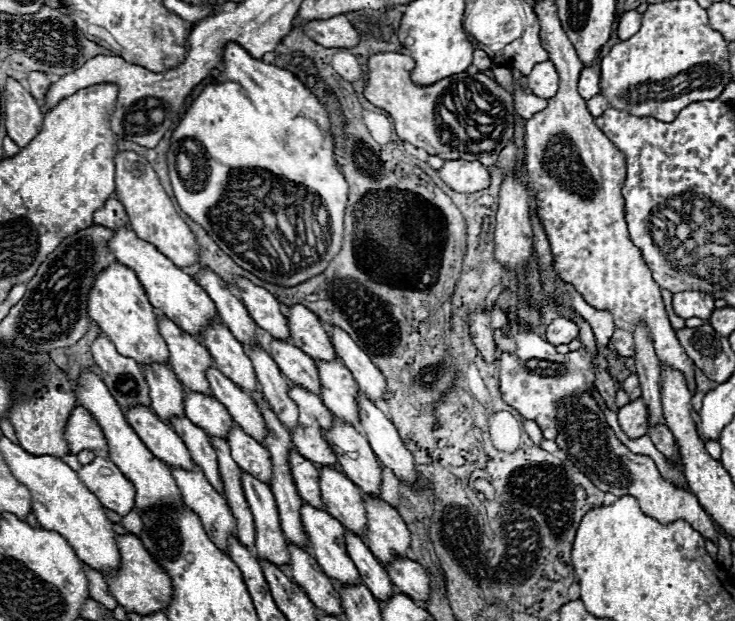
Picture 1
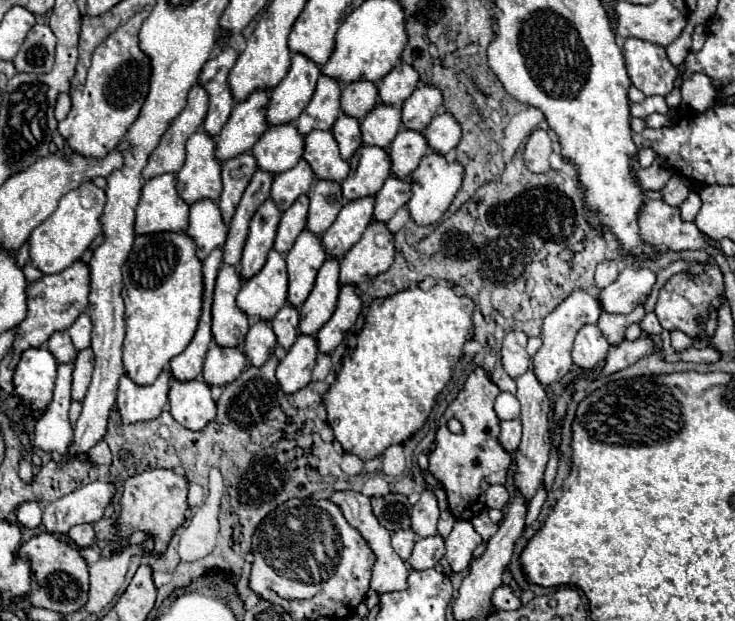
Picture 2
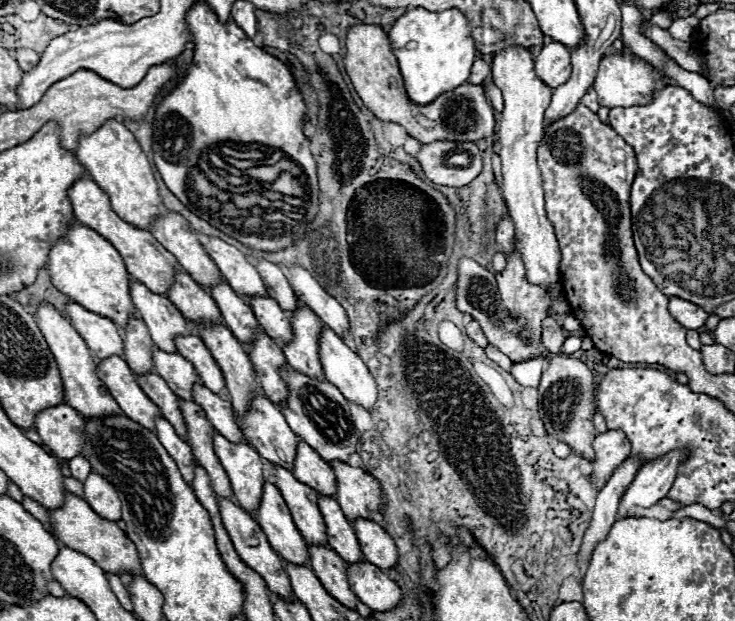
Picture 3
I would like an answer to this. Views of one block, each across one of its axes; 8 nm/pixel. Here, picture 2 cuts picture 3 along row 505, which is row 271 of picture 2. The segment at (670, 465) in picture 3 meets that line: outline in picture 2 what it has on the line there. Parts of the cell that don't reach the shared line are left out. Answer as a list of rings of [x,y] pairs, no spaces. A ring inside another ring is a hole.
[[[624,268],[618,280],[602,288],[598,300],[604,312],[610,314],[630,314],[636,306],[644,304],[656,284],[656,274],[650,268]]]

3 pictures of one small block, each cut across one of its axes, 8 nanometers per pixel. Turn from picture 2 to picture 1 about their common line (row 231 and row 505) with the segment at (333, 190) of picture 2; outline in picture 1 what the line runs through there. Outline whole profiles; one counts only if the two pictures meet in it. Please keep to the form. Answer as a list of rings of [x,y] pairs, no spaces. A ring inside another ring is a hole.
[[[298,452],[290,454],[290,468],[300,498],[306,504],[312,504],[312,508],[324,510],[324,502],[320,496],[320,470],[310,460],[304,460]]]

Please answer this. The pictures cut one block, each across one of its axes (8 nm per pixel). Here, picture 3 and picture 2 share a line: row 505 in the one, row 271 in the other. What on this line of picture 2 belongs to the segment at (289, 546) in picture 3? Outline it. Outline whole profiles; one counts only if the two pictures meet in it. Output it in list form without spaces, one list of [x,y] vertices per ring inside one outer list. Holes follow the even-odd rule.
[[[270,250],[264,268],[244,282],[236,296],[236,304],[250,318],[264,318],[264,322],[270,322],[286,304],[286,294],[288,278],[284,256],[276,250]]]

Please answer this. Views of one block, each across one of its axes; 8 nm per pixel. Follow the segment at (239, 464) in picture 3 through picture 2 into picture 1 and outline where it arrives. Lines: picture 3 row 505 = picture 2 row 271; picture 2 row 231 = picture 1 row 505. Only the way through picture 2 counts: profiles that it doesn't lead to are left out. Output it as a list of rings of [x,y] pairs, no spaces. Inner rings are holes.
[[[242,472],[242,488],[250,504],[250,510],[254,514],[256,556],[284,568],[286,562],[290,560],[288,542],[280,528],[278,508],[276,508],[276,500],[270,486]]]

